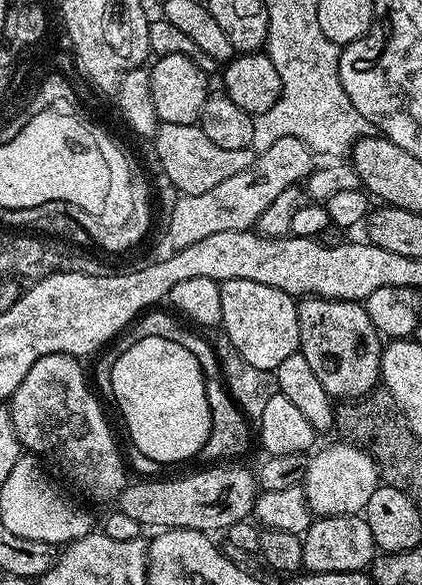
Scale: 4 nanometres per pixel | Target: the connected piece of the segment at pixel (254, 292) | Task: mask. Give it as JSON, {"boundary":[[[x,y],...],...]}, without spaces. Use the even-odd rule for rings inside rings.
{"boundary":[[[234,279],[219,284],[221,293],[222,334],[232,342],[249,365],[274,372],[285,357],[300,350],[298,309],[292,296],[281,289],[261,285],[257,281]]]}

